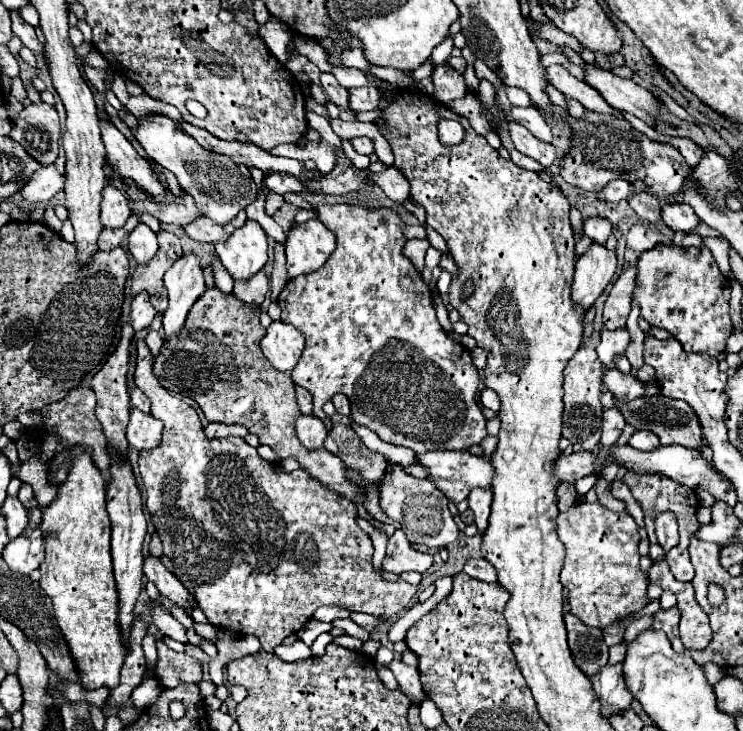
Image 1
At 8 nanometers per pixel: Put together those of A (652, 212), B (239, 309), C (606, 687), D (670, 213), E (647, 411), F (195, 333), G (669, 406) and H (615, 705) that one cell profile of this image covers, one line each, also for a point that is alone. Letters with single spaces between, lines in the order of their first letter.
A
B F
C H
D
E G

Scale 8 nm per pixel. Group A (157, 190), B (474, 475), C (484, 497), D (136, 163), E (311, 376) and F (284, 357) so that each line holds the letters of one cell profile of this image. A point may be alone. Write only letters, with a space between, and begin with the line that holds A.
A D
B
C
E
F

